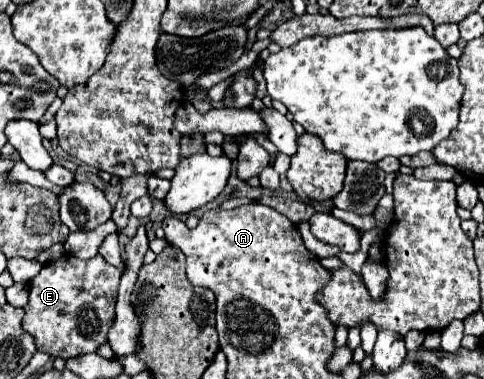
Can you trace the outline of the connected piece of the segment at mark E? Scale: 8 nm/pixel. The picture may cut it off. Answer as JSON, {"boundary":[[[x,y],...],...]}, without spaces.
{"boundary":[[[64,254],[42,266],[38,276],[28,282],[28,304],[24,306],[22,328],[34,338],[40,352],[58,356],[62,360],[96,352],[108,342],[108,330],[114,322],[114,306],[118,296],[120,272],[112,268],[102,256],[80,260]]]}

